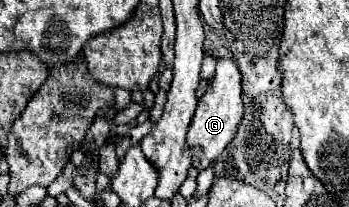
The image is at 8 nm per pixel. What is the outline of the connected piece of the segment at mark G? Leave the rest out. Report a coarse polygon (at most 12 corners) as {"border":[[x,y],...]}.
{"border":[[220,58],[188,128],[194,168],[214,162],[244,114],[240,72]]}

